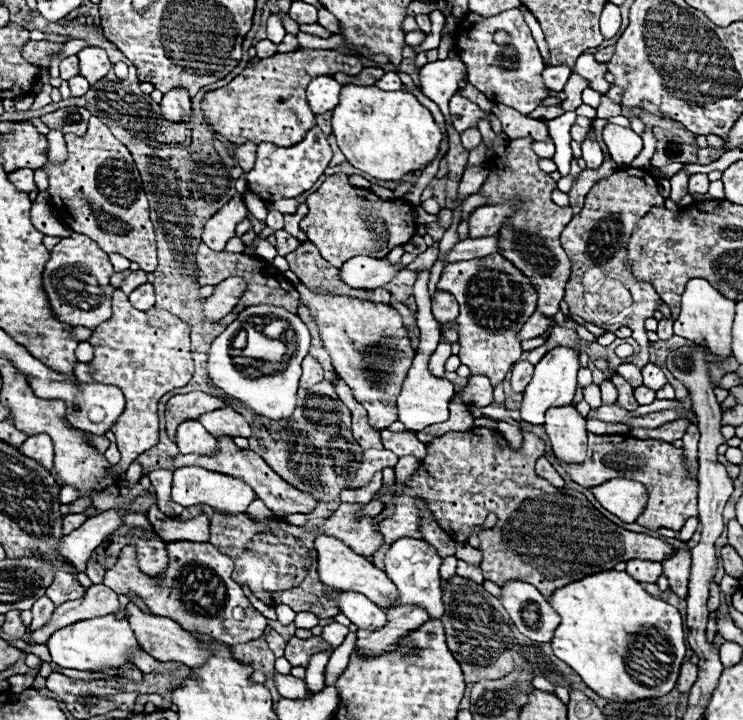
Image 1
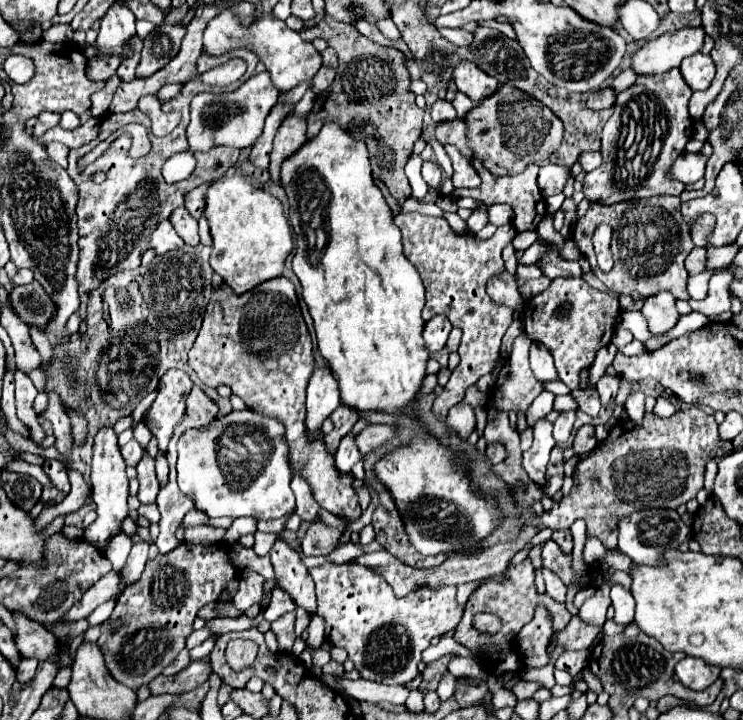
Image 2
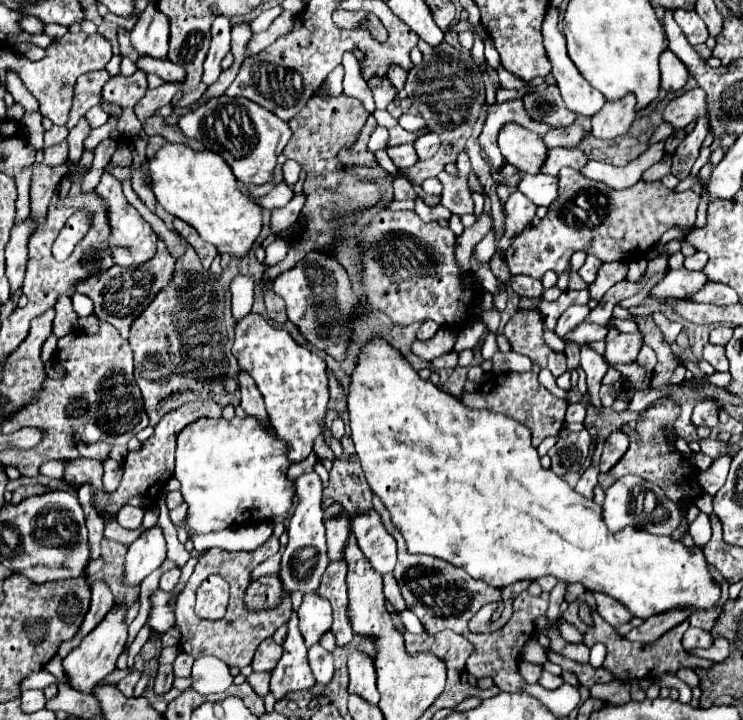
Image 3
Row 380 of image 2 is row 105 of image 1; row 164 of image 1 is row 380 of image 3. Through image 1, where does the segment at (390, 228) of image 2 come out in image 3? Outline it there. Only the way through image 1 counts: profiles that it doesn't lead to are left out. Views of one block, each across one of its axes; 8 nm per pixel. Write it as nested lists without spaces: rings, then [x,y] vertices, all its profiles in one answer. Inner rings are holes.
[[[374,338],[362,348],[360,362],[352,374],[352,384],[350,384],[350,394],[348,394],[348,414],[350,414],[350,426],[352,426],[352,440],[356,446],[356,454],[362,462],[362,470],[366,474],[366,480],[376,496],[382,498],[386,504],[394,526],[402,532],[408,550],[412,554],[430,554],[436,558],[442,558],[454,566],[464,568],[472,578],[484,580],[486,584],[494,588],[504,588],[508,584],[520,582],[520,580],[536,580],[542,576],[554,576],[564,582],[580,582],[586,590],[592,592],[602,592],[618,602],[622,602],[630,612],[638,618],[650,618],[654,614],[662,614],[670,608],[694,608],[694,610],[706,610],[714,608],[714,604],[720,598],[720,586],[712,582],[710,572],[706,568],[706,558],[702,554],[702,548],[686,548],[682,542],[672,540],[670,536],[654,536],[644,530],[636,530],[632,526],[626,526],[618,532],[610,532],[608,526],[602,520],[600,506],[594,500],[588,500],[580,496],[566,480],[556,476],[552,470],[544,470],[540,466],[540,456],[536,448],[532,446],[532,434],[530,428],[524,426],[522,422],[516,422],[504,414],[488,412],[488,410],[472,410],[464,406],[458,398],[442,392],[438,386],[430,384],[428,380],[422,380],[414,368],[400,356],[398,350],[394,350],[388,342]]]

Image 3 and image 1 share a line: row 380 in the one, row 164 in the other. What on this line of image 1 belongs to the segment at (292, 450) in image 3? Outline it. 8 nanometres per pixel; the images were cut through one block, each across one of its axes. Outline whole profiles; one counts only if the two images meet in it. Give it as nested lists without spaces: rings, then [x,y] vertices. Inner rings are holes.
[[[314,126],[308,130],[308,134],[302,142],[288,146],[288,148],[282,148],[282,146],[270,144],[270,142],[258,144],[256,164],[250,170],[250,174],[244,172],[244,176],[248,178],[250,192],[258,194],[266,204],[272,204],[282,198],[296,198],[302,192],[310,190],[314,186],[314,182],[322,176],[322,172],[328,168],[330,158],[332,158],[330,144],[328,144],[326,136],[322,134],[322,130],[318,126]]]

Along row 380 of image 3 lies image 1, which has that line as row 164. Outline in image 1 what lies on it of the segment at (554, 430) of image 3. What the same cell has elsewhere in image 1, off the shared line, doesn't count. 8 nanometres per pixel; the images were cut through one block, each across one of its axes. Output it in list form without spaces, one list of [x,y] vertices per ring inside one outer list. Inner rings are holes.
[[[512,138],[506,146],[506,156],[496,156],[486,162],[488,178],[480,188],[480,194],[486,196],[486,204],[504,204],[506,200],[518,200],[520,208],[506,218],[502,228],[498,230],[498,252],[512,260],[516,268],[520,268],[534,284],[538,292],[538,312],[544,316],[554,316],[558,312],[558,304],[564,298],[564,286],[570,278],[570,258],[560,246],[560,232],[570,222],[572,210],[560,208],[552,202],[552,190],[556,182],[548,172],[540,170],[538,156],[532,152],[532,138]]]

